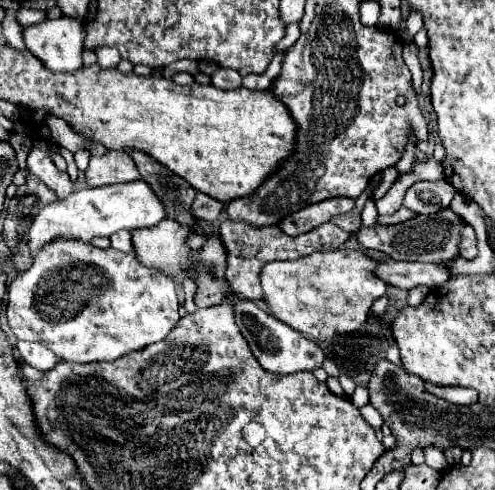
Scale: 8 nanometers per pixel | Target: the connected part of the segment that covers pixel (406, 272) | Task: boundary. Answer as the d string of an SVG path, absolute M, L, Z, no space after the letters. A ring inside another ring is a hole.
M391 257L377 263L375 275L379 275L387 285L393 285L397 289L407 289L407 291L413 289L415 285L427 285L435 289L451 279L445 265L407 263L407 261L395 261Z

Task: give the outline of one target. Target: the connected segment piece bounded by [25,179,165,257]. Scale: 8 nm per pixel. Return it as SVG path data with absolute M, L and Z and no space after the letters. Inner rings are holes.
M143 179L105 187L85 187L73 191L67 199L57 199L43 207L43 211L39 211L39 215L33 217L33 223L25 233L25 241L31 257L35 257L47 243L55 239L91 241L93 237L111 237L115 231L121 229L133 231L141 227L153 227L163 217L165 217L163 205L159 203L151 187L143 183Z

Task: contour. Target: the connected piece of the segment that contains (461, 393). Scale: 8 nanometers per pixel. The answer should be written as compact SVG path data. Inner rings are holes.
M425 383L425 387L435 397L447 399L449 403L455 403L455 405L471 405L477 401L477 391L471 391L471 387L441 387L431 383Z

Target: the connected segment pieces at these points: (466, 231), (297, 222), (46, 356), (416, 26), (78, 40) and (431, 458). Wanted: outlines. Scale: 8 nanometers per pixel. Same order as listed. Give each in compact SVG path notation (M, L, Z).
M463 223L463 239L459 243L459 257L463 259L477 257L477 237L469 223Z
M335 197L315 203L311 207L303 207L303 211L295 211L279 221L279 227L289 235L297 237L305 231L311 231L315 227L330 221L335 215L343 215L351 211L355 201L347 197Z
M17 341L17 351L21 353L21 357L23 357L29 365L33 365L33 367L39 369L39 371L49 371L49 369L53 369L55 363L57 363L55 355L53 355L47 347L43 347L43 345L39 345L39 343Z
M417 11L409 13L409 31L405 31L405 41L411 41L413 35L423 27L423 17Z
M67 15L23 27L25 47L51 71L75 73L83 67L81 53L85 35L85 23L75 23Z
M429 447L429 449L425 449L425 463L427 463L431 469L441 471L441 469L447 465L447 459L445 459L443 451L439 451L437 447Z

